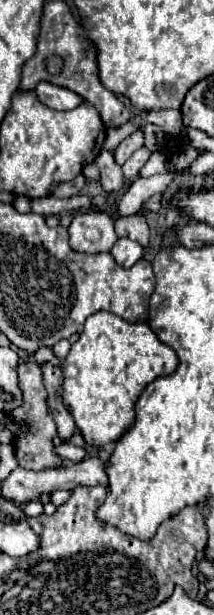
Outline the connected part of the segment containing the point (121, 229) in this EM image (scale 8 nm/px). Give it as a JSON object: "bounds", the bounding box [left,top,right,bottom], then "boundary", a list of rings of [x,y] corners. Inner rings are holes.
{"bounds":[116,214,148,248],"boundary":[[[132,214],[132,216],[126,216],[126,218],[118,218],[116,220],[116,234],[118,236],[126,236],[130,240],[136,240],[144,248],[148,246],[148,224],[138,214]]]}

